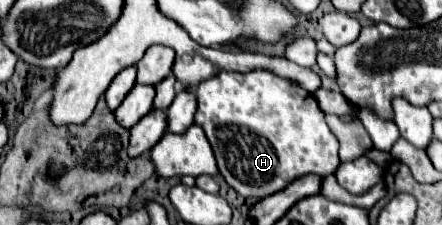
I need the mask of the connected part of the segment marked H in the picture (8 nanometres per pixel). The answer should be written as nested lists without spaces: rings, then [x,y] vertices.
[[[255,69],[249,73],[219,71],[215,77],[201,81],[195,93],[199,101],[195,123],[203,127],[213,147],[213,155],[217,159],[217,169],[221,177],[239,195],[261,201],[285,189],[291,181],[295,181],[301,175],[315,173],[327,177],[337,169],[337,137],[325,123],[325,113],[319,109],[315,97],[297,83],[283,79],[267,69]]]

